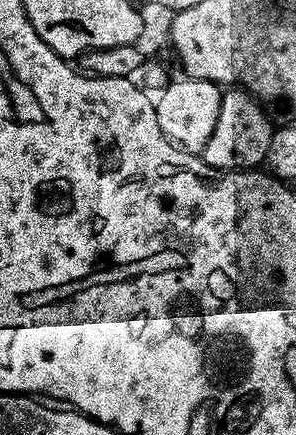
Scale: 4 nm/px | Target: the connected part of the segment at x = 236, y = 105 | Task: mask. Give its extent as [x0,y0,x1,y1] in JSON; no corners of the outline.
[201,89,273,171]

